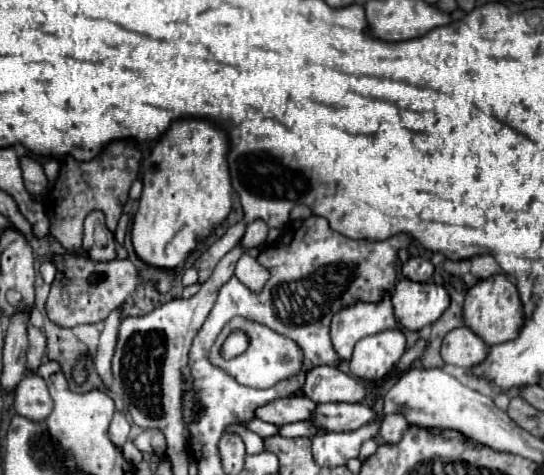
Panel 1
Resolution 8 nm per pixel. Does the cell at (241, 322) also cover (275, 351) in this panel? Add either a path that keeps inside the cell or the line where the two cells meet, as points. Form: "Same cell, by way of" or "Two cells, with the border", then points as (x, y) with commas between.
Same cell, by way of (273, 341)

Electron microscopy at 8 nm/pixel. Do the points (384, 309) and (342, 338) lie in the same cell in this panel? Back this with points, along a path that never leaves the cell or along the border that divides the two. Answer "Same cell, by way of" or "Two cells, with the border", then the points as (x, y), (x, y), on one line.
Same cell, by way of (351, 328)

